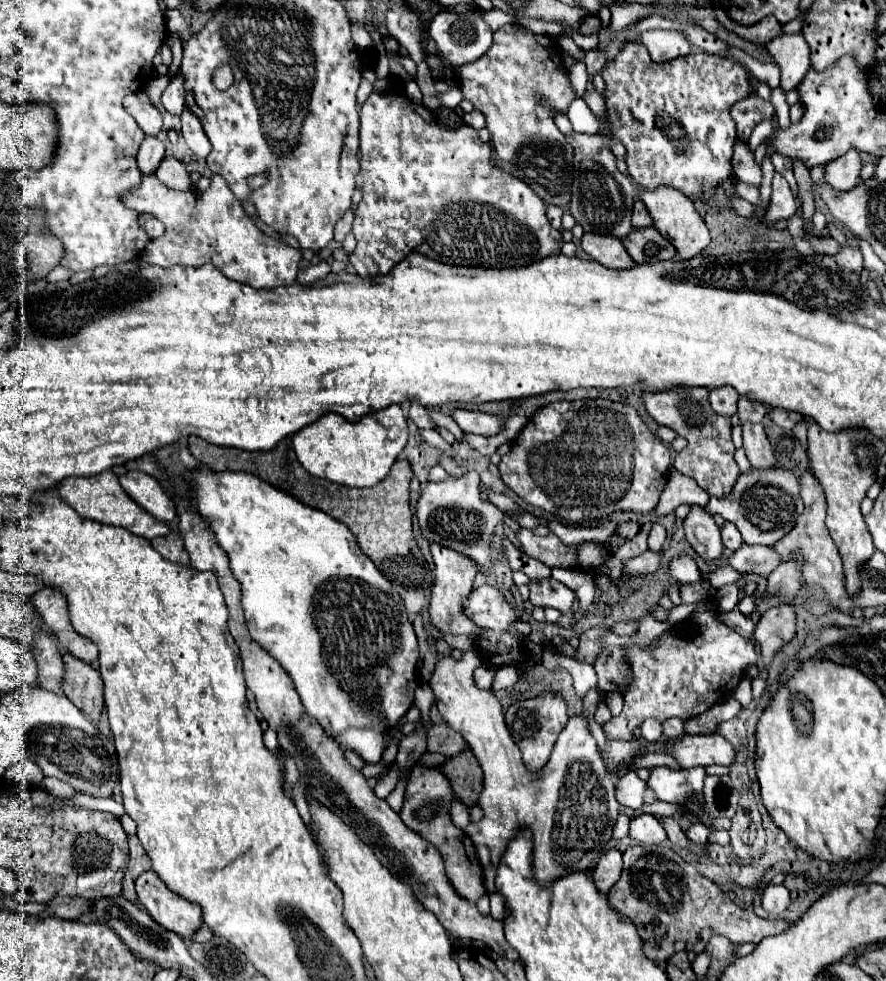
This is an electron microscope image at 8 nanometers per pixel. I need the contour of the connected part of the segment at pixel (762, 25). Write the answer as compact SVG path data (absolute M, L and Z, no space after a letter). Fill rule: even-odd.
M714 6L713 11L718 21L725 22L726 29L736 32L738 36L742 36L758 46L766 46L770 40L774 40L776 36L782 34L782 26L776 22L774 16L766 16L764 20L756 22L754 26L742 26L742 24L736 24L734 20L730 19L720 6Z

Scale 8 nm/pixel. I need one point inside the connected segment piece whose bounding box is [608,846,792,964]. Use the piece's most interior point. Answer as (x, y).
(674, 907)

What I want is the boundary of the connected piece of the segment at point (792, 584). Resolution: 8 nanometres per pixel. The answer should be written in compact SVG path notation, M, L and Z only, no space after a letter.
M796 560L780 562L780 566L768 576L768 592L796 594L802 586L802 572Z

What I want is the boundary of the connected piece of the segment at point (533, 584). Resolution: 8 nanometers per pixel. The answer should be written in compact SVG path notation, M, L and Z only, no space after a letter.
M544 578L544 580L530 580L528 584L530 588L530 602L534 606L550 606L560 610L562 614L572 612L572 604L574 604L574 592L570 588L566 588L564 584L560 584L554 578Z

